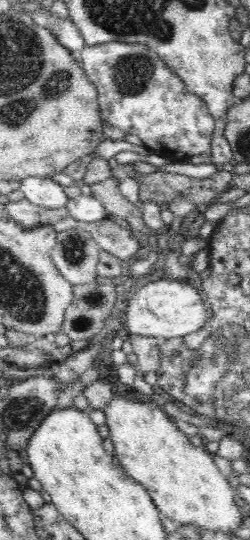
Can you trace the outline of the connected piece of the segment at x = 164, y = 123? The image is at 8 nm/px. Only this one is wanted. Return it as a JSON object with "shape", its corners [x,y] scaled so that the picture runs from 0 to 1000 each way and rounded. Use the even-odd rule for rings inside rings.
{"shape":[[[428,78],[384,85],[344,83],[312,102],[328,109],[336,135],[388,163],[404,217],[436,231],[476,235],[504,248],[548,250],[596,280],[692,298],[732,298],[840,280],[864,235],[860,219],[836,207],[820,185],[764,170],[620,94],[560,80]]]}

